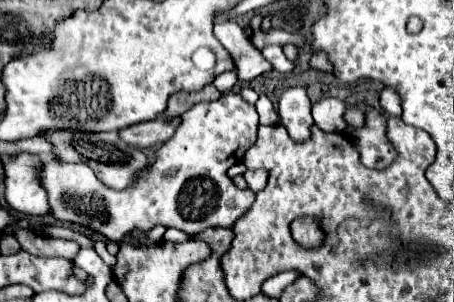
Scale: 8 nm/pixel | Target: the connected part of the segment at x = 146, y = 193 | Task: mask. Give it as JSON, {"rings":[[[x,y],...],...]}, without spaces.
{"rings":[[[226,92],[216,102],[200,102],[194,104],[188,112],[184,112],[176,132],[158,148],[155,162],[146,170],[137,174],[137,178],[126,190],[112,190],[100,180],[96,180],[96,174],[86,164],[56,164],[56,160],[48,160],[42,168],[42,184],[48,190],[52,216],[60,222],[80,224],[84,228],[96,230],[98,234],[106,236],[108,240],[122,240],[124,234],[128,234],[134,228],[150,230],[158,224],[172,226],[178,230],[184,230],[188,234],[202,232],[212,226],[232,226],[240,214],[244,214],[252,200],[252,190],[240,190],[234,186],[234,182],[228,178],[228,168],[242,162],[244,152],[256,142],[258,132],[258,112],[252,104],[244,102],[236,92]]]}

